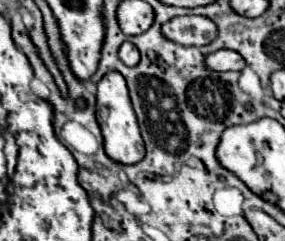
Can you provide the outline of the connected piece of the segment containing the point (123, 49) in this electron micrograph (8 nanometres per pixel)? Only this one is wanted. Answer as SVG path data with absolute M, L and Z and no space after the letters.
M124 42L124 44L120 46L118 56L120 56L120 60L122 60L126 66L136 66L136 64L140 62L140 52L138 52L136 46L130 44L130 42Z

